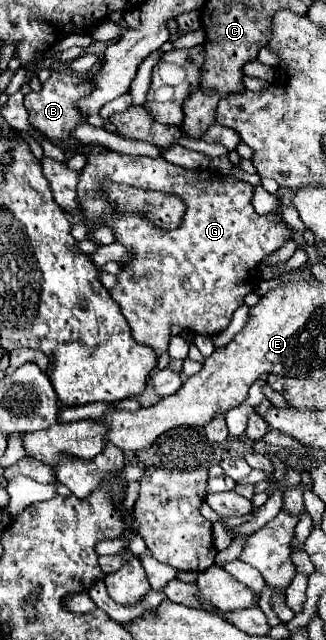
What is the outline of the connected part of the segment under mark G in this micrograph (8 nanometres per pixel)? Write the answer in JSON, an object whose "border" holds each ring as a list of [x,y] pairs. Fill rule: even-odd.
{"border":[[[120,152],[88,154],[88,162],[82,170],[76,188],[78,188],[78,204],[82,208],[82,214],[86,214],[86,218],[90,220],[104,220],[104,224],[114,230],[116,242],[120,242],[130,252],[130,262],[122,264],[122,272],[116,274],[116,286],[110,290],[110,296],[122,308],[122,314],[126,316],[132,328],[134,340],[144,346],[150,346],[156,354],[162,354],[168,348],[172,324],[178,324],[180,328],[188,328],[204,336],[212,336],[226,330],[234,310],[244,304],[244,296],[252,292],[256,286],[258,272],[254,268],[258,268],[258,264],[270,252],[282,248],[292,238],[292,230],[284,220],[280,220],[278,214],[274,212],[262,216],[256,214],[250,202],[254,186],[240,182],[234,176],[224,176],[212,170],[202,170],[202,172],[186,170],[166,162],[162,156],[150,158],[150,156],[130,156]],[[106,178],[116,184],[176,194],[186,204],[182,224],[174,230],[160,230],[140,214],[118,212],[114,204],[108,202],[104,188],[100,184]]]}

